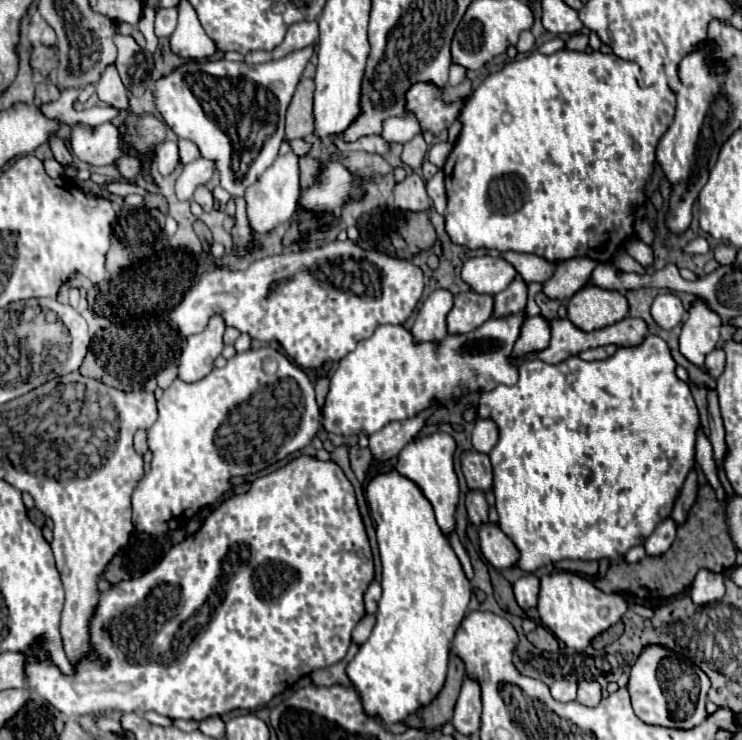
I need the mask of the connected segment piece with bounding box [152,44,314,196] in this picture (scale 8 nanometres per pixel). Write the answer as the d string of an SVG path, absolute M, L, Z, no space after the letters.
M314 44L290 52L280 60L270 60L264 64L246 64L230 60L188 60L170 74L154 80L154 106L178 138L192 140L200 148L204 158L216 160L220 172L220 186L234 196L242 196L242 192L250 184L254 184L260 172L264 172L278 156L278 148L284 140L284 114L292 100L296 84L302 78L302 70L306 68L312 54Z

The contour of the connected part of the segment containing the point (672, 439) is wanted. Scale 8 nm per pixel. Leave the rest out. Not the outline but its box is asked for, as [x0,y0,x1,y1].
[480,336,700,572]

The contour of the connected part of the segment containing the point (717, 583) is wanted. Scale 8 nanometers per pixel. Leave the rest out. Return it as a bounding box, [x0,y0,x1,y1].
[690,568,724,606]

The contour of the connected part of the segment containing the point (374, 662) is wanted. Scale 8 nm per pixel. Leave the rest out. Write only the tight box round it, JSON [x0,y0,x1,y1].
[346,470,472,724]

